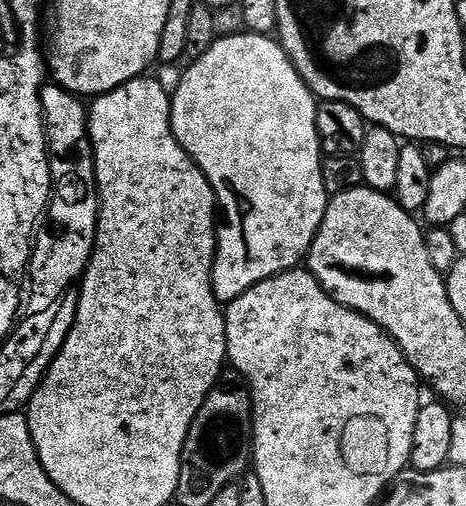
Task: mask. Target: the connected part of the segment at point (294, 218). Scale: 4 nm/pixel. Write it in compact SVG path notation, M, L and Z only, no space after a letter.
M247 31L229 37L217 36L210 49L184 69L182 83L178 91L171 94L171 99L174 135L180 146L188 152L192 162L204 172L206 179L212 184L212 190L216 193L216 203L222 214L222 224L216 230L216 258L212 268L212 286L216 292L216 298L222 303L227 303L238 299L246 290L258 283L279 273L286 273L289 269L297 268L308 256L308 249L312 245L312 240L316 238L316 232L322 223L324 212L328 210L330 200L323 181L322 150L316 126L318 101L312 90L308 88L308 84L300 78L298 70L292 66L292 60L288 58L288 52L279 40L262 33Z

